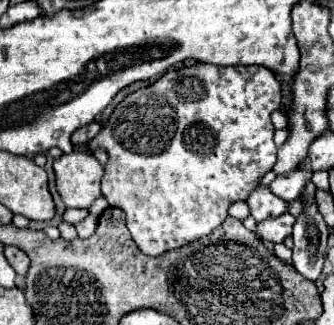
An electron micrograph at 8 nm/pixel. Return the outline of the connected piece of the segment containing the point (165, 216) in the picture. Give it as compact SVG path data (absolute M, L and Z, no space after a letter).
M194 64L190 68L180 68L180 70L170 70L166 72L158 82L126 96L116 110L110 116L110 122L100 130L100 134L90 142L92 148L106 148L108 152L108 164L106 172L102 176L102 196L108 200L110 206L118 206L126 214L126 226L138 244L138 248L148 254L156 256L172 248L180 248L188 242L194 242L202 236L208 236L212 230L216 230L226 218L228 218L228 208L232 202L246 200L248 194L258 186L260 178L272 170L276 162L276 144L274 144L274 126L270 120L270 114L280 108L282 102L282 90L280 84L276 82L276 76L272 70L264 66L208 66L208 64Z

